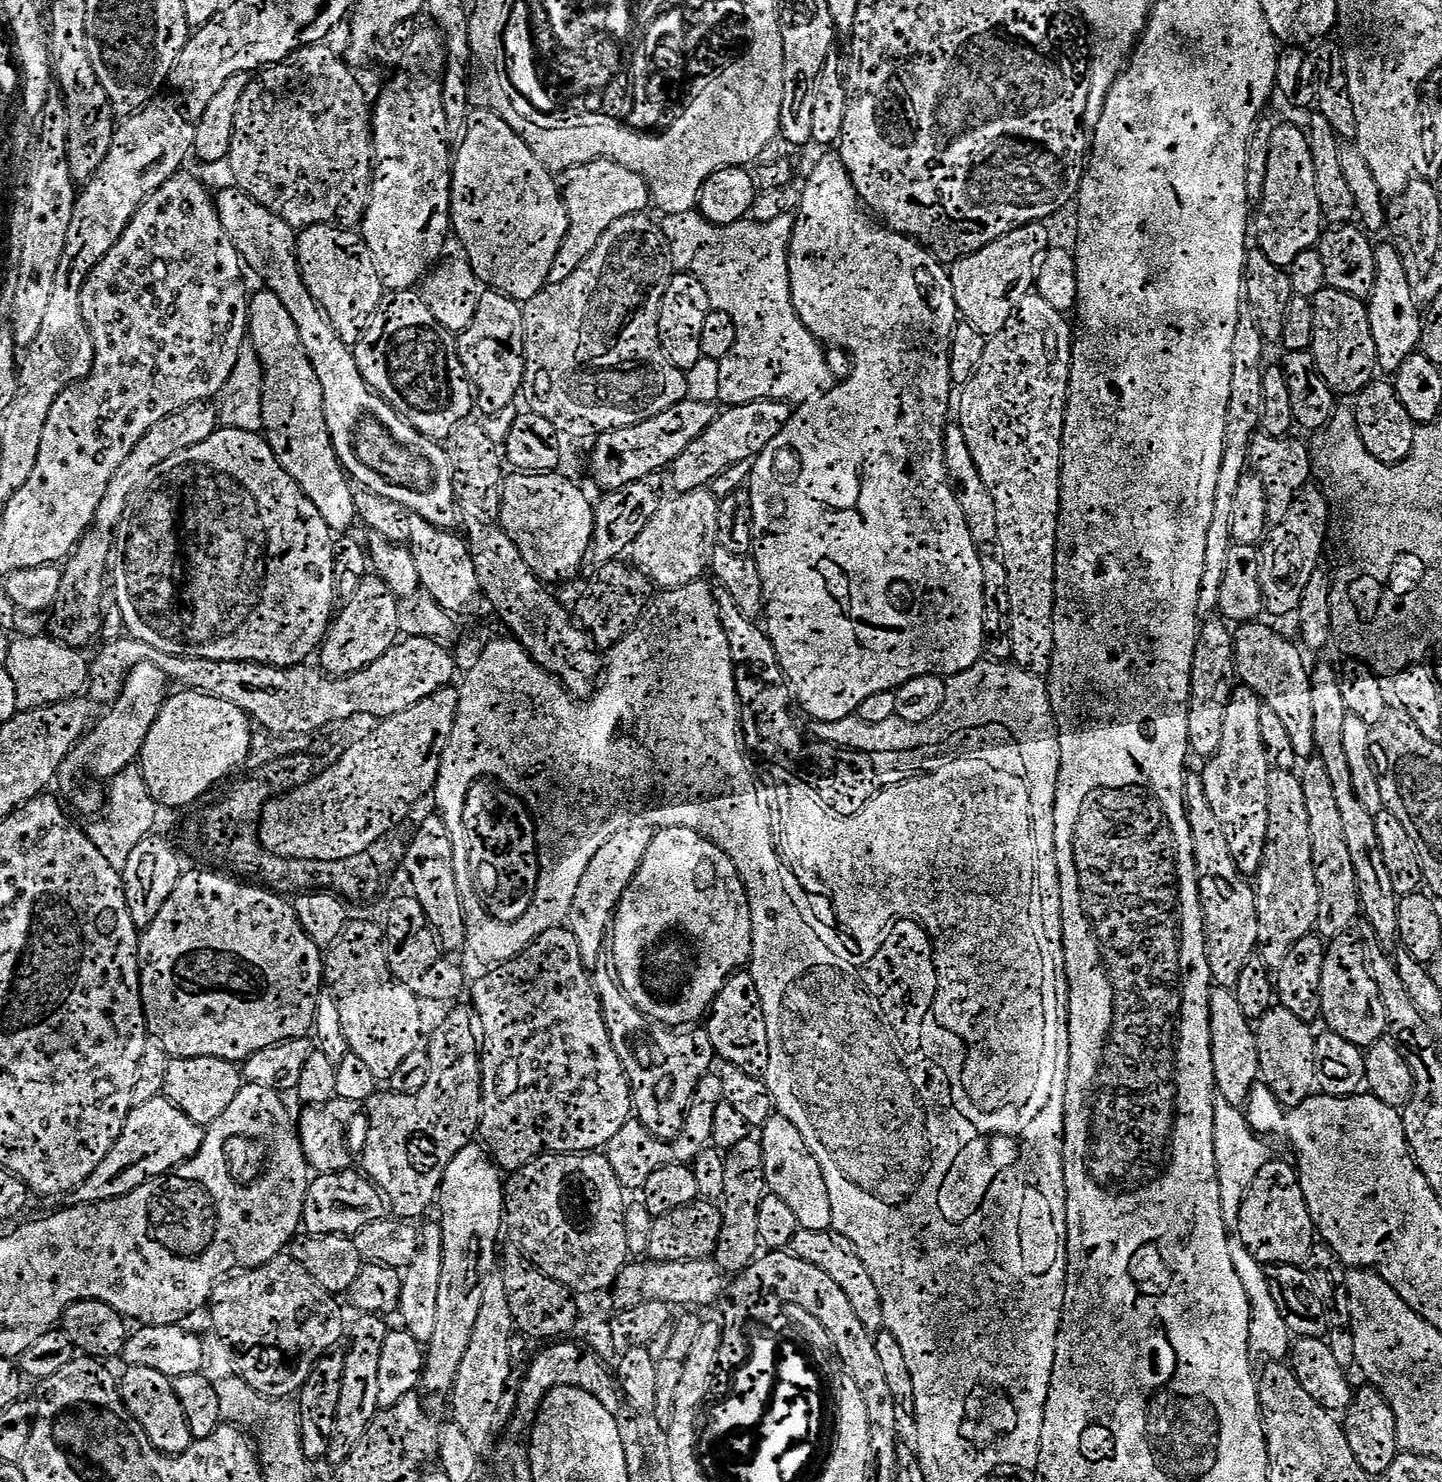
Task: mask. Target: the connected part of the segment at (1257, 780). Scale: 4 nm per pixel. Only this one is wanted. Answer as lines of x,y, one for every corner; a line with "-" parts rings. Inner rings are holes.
1240,686
1232,692
1226,710
1222,744
1220,744
1218,752
1205,761
1204,774
1200,776
1208,803
1222,824
1224,833
1226,833
1230,852
1236,860
1238,869
1247,878
1254,878
1260,872
1269,822
1268,778
1272,767
1262,742
1261,707
1262,701
1252,689

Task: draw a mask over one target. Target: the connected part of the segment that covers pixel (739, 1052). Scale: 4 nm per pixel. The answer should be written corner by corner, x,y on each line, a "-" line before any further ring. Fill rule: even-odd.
746,972
735,973
727,982
725,987
712,1001
708,1007
707,1017
710,1020
706,1024
708,1038
715,1050
730,1064
738,1068
745,1077
758,1080
768,1070
770,1053
768,1045
768,1030
766,1030
765,1017
758,998
758,984
753,981
752,976

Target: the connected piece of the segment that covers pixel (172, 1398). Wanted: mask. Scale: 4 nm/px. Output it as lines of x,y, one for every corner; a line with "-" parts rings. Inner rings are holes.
133,1366
119,1381
120,1395
128,1407
128,1413
142,1426
146,1438
164,1455
170,1457
183,1456
184,1451
192,1445
192,1431
186,1422
186,1414
182,1410
182,1402
176,1393
176,1385
169,1377
153,1368

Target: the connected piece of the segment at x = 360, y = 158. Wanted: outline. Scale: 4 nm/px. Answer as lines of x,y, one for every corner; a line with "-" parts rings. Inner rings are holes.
328,46
324,47
320,56
312,56
312,60
297,55
295,58
285,60
283,64
274,64
263,69
259,75
249,80
237,106
235,133
231,139
230,151
230,165
240,191
253,196
259,204
269,208
278,218
282,218
297,230
306,229
311,224
331,221
336,207
340,204
340,192
362,183
365,179
364,184
369,179
370,169
373,167
373,157
370,155
370,100
364,97
365,85
351,68
337,63
333,49

